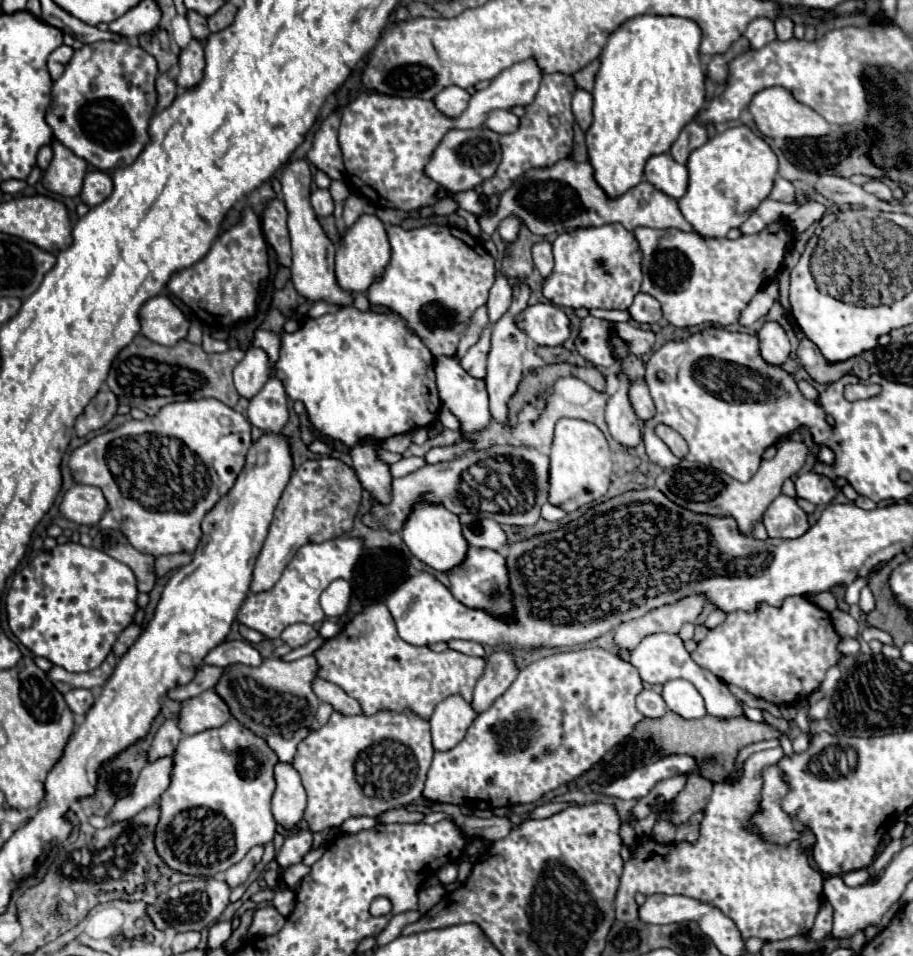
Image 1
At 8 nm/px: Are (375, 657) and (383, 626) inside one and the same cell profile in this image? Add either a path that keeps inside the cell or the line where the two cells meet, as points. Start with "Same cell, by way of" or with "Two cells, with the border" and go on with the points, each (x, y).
Same cell, by way of (379, 643)

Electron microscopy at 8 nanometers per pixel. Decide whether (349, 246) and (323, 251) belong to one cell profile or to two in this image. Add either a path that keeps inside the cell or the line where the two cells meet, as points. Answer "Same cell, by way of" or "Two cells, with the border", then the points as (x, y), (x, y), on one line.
Two cells, with the border (335, 242), (336, 250), (334, 263), (337, 282), (339, 283), (339, 286), (341, 286), (341, 288), (344, 288), (349, 292), (356, 293)

